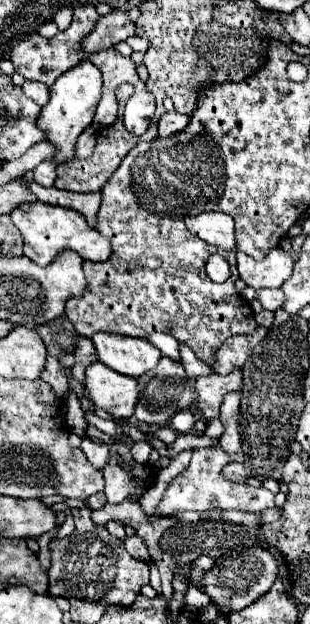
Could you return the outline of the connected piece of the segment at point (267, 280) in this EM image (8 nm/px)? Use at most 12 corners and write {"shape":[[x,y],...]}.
{"shape":[[272,249],[262,261],[236,251],[240,279],[252,289],[280,287],[292,257]]}

